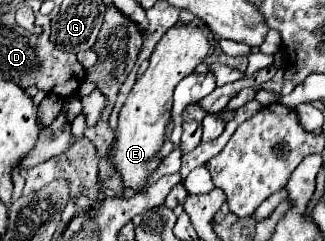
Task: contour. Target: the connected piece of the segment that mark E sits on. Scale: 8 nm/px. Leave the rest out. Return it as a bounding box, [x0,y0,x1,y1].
[111,21,211,193]

